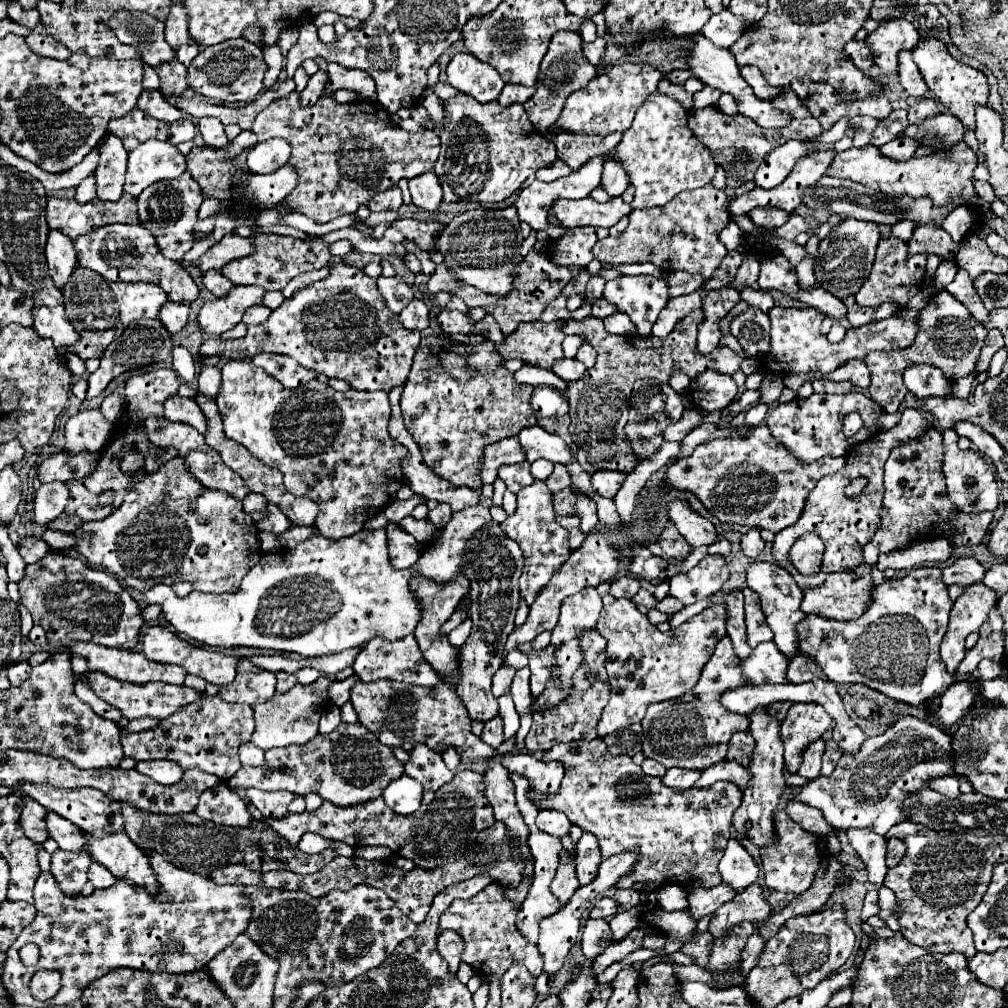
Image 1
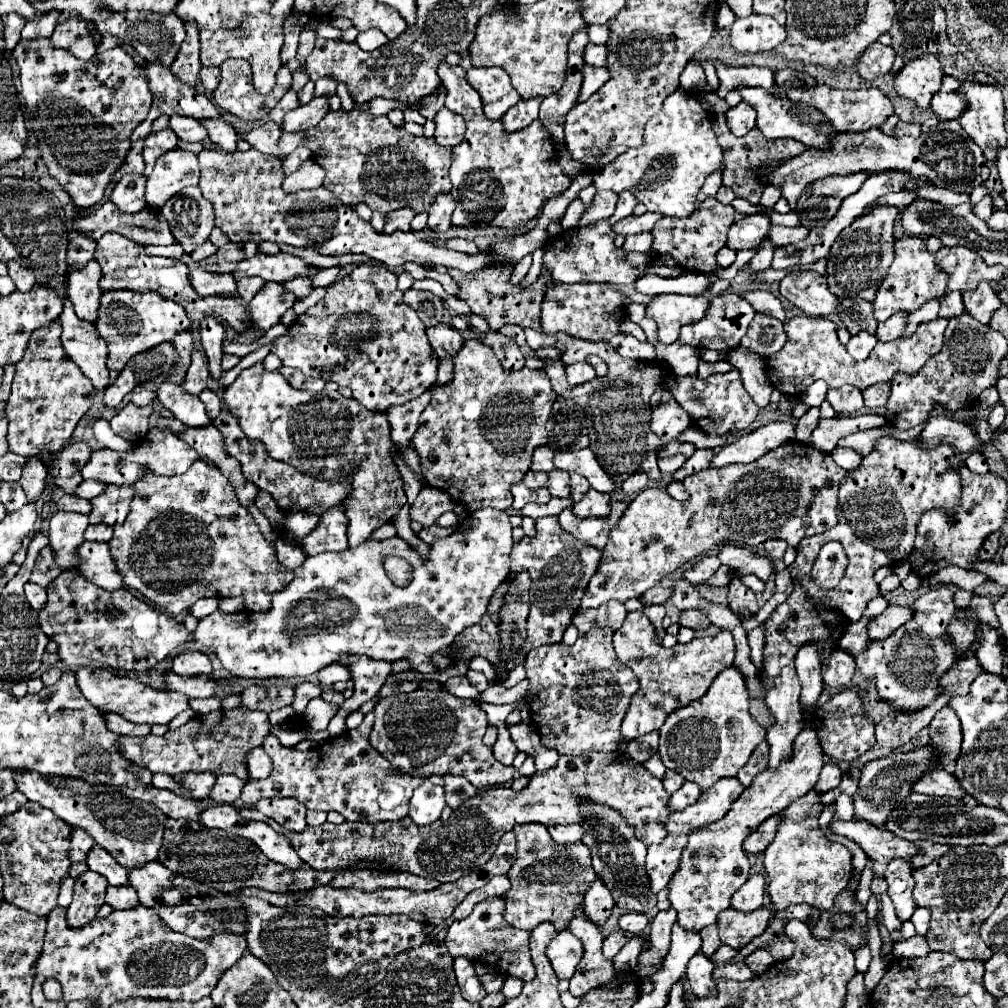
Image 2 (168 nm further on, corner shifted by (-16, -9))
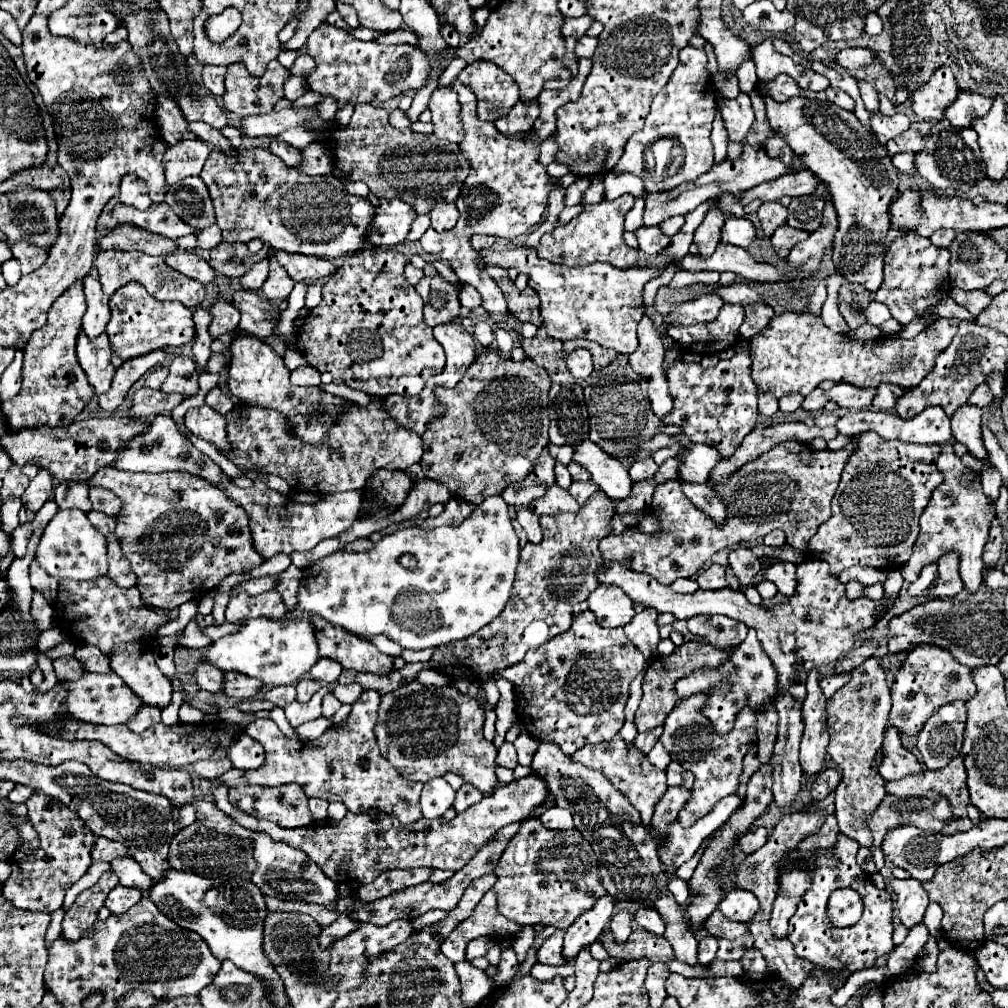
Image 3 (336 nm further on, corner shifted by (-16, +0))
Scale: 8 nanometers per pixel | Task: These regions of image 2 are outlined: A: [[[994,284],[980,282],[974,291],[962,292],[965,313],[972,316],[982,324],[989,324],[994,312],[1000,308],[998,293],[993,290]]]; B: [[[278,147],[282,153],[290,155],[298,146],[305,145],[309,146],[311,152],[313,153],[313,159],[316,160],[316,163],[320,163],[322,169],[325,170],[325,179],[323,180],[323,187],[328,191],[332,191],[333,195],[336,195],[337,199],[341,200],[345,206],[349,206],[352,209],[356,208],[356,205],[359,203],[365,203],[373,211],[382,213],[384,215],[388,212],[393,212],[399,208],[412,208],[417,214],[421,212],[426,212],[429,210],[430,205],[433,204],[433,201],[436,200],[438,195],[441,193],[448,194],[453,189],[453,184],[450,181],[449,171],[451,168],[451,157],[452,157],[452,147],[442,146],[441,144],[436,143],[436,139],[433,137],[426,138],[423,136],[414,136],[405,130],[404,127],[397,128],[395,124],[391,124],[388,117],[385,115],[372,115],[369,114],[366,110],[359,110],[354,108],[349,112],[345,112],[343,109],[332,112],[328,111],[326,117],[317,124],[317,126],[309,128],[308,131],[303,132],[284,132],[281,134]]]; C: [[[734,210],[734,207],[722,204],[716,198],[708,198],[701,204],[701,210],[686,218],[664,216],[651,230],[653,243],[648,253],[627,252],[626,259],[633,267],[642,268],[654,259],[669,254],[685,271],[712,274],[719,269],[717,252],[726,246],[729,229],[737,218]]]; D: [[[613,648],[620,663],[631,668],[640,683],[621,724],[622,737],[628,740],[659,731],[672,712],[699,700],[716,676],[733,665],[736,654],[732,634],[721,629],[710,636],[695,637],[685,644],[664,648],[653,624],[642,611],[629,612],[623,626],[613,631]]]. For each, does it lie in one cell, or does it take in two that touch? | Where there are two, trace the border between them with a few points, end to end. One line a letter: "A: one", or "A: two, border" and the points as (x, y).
A: one
B: one
C: one
D: one

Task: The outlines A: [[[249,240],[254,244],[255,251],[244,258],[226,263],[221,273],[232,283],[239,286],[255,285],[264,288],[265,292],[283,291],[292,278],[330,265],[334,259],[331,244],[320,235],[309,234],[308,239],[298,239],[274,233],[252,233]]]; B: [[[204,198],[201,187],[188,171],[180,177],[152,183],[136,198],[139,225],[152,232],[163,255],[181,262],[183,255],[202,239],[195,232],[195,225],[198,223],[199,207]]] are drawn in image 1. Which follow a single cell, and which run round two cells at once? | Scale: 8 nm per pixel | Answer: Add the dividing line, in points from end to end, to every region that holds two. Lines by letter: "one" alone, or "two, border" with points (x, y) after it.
A: one
B: one

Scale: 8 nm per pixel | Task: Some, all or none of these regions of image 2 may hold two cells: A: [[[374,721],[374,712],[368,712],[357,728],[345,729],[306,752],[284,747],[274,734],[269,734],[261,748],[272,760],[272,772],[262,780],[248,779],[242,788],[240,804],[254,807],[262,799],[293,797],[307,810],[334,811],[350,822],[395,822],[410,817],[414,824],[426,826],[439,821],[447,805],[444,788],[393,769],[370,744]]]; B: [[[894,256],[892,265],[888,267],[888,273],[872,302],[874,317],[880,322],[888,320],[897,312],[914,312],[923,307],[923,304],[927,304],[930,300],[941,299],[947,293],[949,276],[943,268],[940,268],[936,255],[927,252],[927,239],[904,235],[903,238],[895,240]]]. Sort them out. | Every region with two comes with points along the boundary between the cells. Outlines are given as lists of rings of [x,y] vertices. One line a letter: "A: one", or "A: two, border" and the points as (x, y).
A: two, border (424, 779), (411, 795), (408, 804), (409, 816)
B: one

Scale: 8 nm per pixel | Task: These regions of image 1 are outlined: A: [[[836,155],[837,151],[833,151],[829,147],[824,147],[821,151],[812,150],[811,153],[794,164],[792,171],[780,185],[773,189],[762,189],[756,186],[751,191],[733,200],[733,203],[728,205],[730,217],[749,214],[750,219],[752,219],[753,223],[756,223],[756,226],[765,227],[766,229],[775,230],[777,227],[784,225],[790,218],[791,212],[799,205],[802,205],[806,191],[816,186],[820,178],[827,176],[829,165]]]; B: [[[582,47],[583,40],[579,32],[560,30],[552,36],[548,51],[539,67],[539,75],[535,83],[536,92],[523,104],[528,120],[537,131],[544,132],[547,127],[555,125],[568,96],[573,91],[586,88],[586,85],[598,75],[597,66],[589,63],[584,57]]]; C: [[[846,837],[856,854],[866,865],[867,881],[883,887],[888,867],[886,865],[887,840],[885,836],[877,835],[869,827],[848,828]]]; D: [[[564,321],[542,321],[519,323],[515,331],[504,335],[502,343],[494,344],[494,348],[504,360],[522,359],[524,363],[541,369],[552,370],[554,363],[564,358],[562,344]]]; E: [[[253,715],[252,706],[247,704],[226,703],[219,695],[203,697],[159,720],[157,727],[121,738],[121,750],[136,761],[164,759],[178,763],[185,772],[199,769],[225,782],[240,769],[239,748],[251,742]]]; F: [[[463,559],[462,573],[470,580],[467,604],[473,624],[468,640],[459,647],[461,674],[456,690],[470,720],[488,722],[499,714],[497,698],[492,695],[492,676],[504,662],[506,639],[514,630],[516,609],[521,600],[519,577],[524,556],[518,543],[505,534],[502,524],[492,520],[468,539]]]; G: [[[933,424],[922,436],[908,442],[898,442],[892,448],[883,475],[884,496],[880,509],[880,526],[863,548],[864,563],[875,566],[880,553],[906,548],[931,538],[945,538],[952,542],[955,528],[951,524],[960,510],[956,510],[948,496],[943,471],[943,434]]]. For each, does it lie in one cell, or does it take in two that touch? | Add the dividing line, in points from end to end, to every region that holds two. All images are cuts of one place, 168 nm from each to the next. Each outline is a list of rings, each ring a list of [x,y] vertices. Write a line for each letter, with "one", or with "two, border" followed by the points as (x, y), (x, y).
A: two, border (749, 213), (756, 206), (777, 207), (790, 213)
B: one
C: one
D: one
E: one
F: one
G: one

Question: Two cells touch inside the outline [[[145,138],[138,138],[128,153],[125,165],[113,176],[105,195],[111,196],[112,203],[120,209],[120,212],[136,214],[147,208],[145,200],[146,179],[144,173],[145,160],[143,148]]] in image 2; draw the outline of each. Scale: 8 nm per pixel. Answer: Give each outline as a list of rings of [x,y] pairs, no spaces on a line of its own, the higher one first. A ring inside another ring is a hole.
[[[138,138],[131,147],[130,152],[128,153],[127,160],[125,165],[117,172],[115,172],[115,176],[113,176],[113,182],[110,182],[107,189],[105,190],[105,195],[112,194],[112,190],[114,186],[116,186],[116,182],[122,178],[123,174],[143,174],[145,169],[145,160],[143,157],[143,148],[145,145],[145,138]]]
[[[123,174],[116,182],[111,194],[111,201],[120,209],[120,212],[136,214],[147,208],[145,200],[145,175]]]

